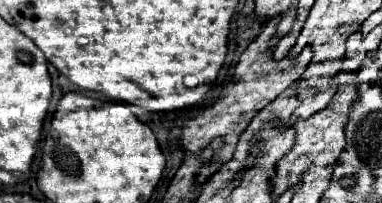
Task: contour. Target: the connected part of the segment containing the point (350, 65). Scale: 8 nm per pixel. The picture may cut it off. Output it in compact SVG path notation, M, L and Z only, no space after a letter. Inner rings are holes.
M358 31L358 33L354 33L350 39L348 39L348 43L346 43L346 53L344 53L344 61L342 61L342 69L340 71L346 71L346 73L350 73L350 71L358 71L360 69L360 65L362 65L362 59L366 57L366 53L364 53L364 49L362 49L362 33Z

